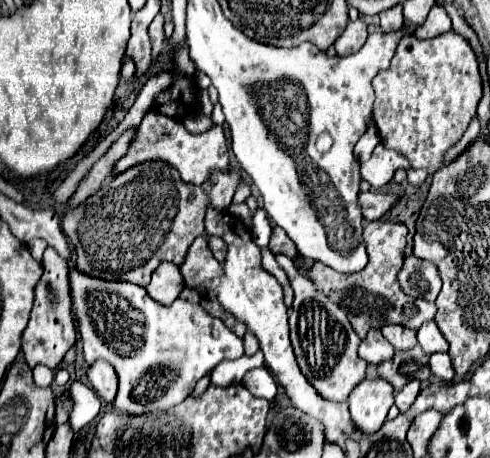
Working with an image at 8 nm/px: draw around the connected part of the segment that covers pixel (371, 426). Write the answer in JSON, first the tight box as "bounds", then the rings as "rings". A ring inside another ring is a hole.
{"bounds":[348,378,394,432],"rings":[[[364,378],[348,398],[352,420],[364,432],[380,430],[392,404],[394,388],[384,378]]]}

